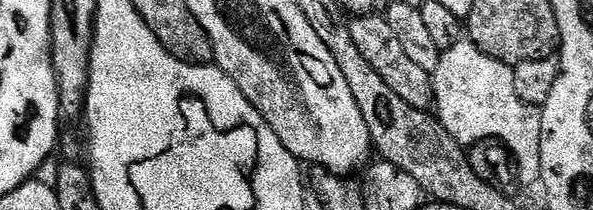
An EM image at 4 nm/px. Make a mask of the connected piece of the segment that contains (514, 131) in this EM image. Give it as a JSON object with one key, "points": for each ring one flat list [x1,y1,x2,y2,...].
{"points":[[464,38,440,55,437,70,432,73,434,107,439,122,464,148,479,141,502,141,511,151,518,183,536,187,541,182,542,109,521,102,514,89,514,72,512,65,489,58,469,38]]}

